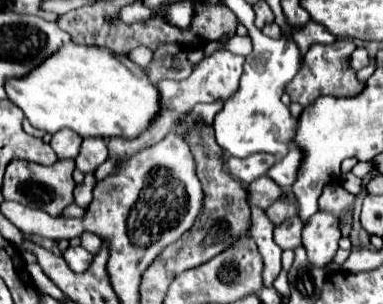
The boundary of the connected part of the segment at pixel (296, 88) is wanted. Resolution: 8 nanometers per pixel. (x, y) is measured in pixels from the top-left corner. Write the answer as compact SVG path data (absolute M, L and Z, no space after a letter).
M338 38L334 44L312 44L304 56L304 64L296 78L290 82L288 92L290 100L302 104L304 108L310 106L318 96L356 96L364 84L356 78L356 72L350 68L348 60L350 54L356 50L354 42L348 38Z

